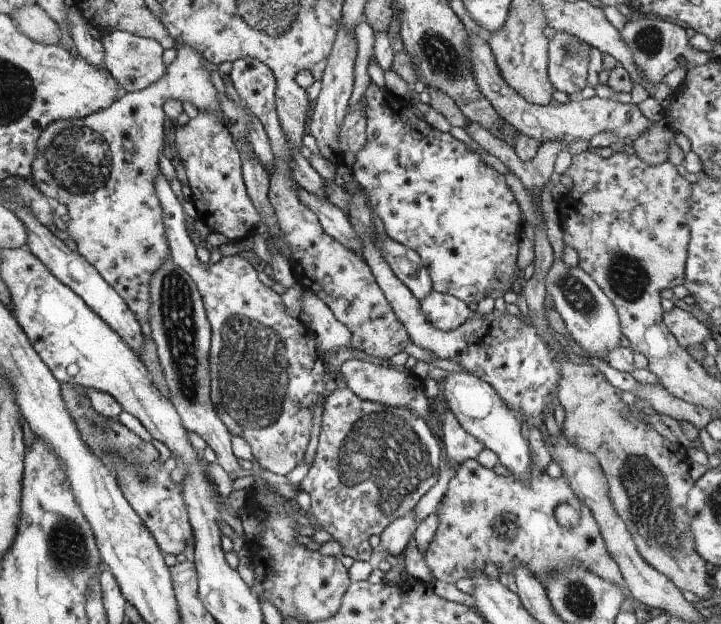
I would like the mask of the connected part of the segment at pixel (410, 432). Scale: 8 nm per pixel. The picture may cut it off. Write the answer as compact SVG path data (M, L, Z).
M341 384L330 391L322 422L313 463L298 488L310 494L310 512L318 521L318 529L326 530L342 547L344 555L355 561L368 561L370 536L382 534L395 520L412 511L420 498L438 482L442 448L438 440L434 442L424 419L417 417L411 409L388 408L377 402L362 400L351 388Z

